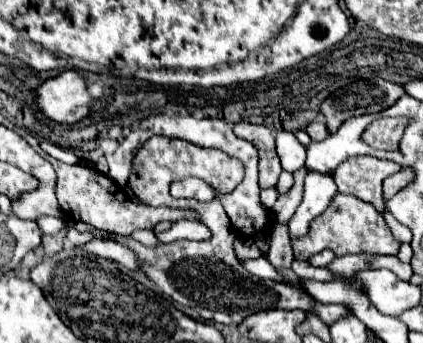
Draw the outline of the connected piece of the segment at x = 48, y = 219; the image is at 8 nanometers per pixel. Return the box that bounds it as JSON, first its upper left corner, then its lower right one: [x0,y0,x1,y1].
[35,216,65,234]

